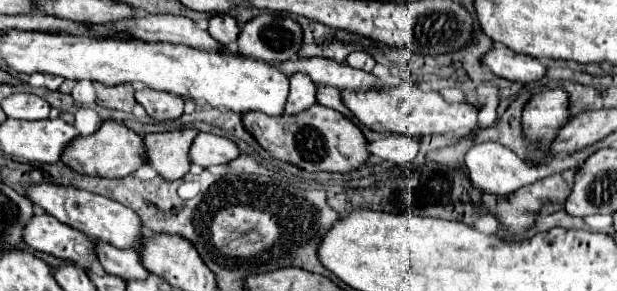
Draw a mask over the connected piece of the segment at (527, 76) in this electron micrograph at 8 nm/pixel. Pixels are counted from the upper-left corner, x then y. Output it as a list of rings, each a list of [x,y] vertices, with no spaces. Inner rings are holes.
[[[497,43],[483,59],[483,65],[489,65],[489,69],[503,79],[517,81],[517,83],[531,83],[539,81],[547,75],[547,67],[529,55],[517,55],[515,51],[509,51],[509,47]]]

